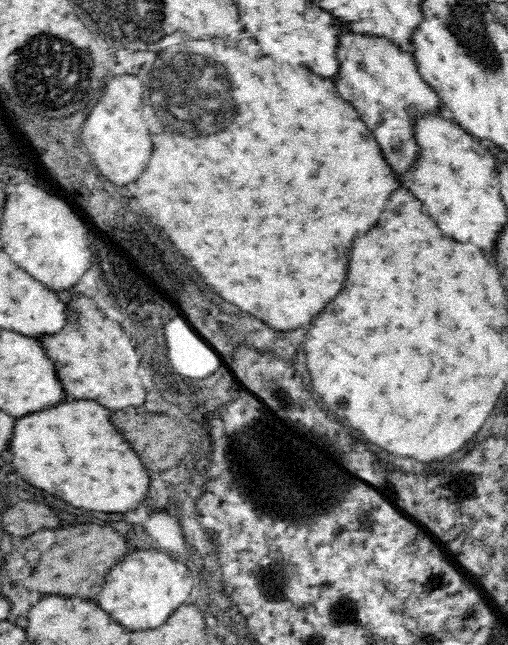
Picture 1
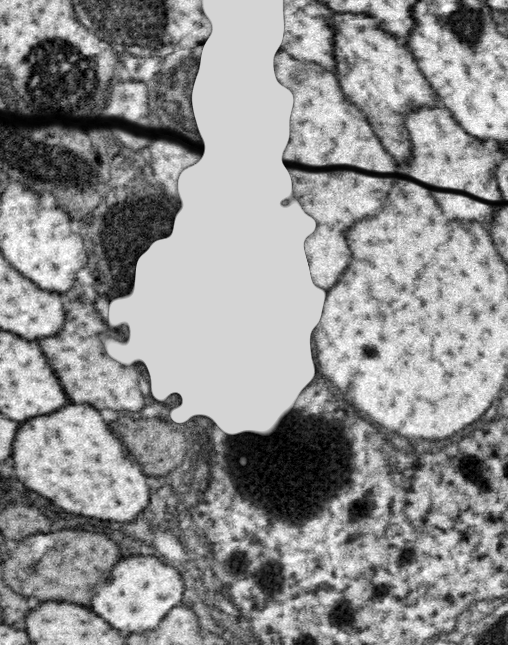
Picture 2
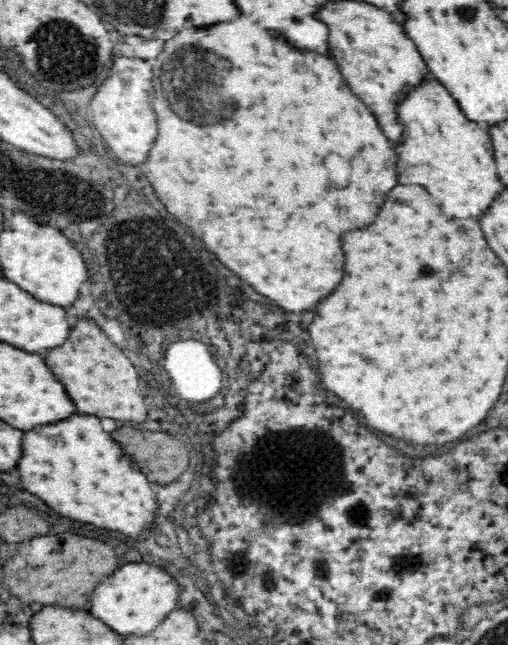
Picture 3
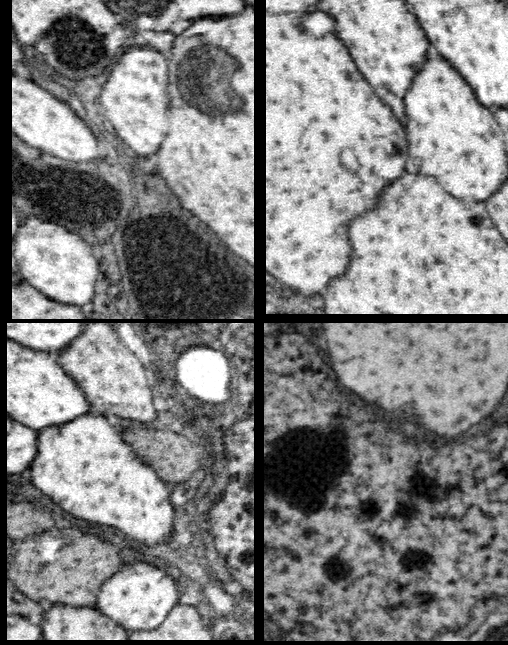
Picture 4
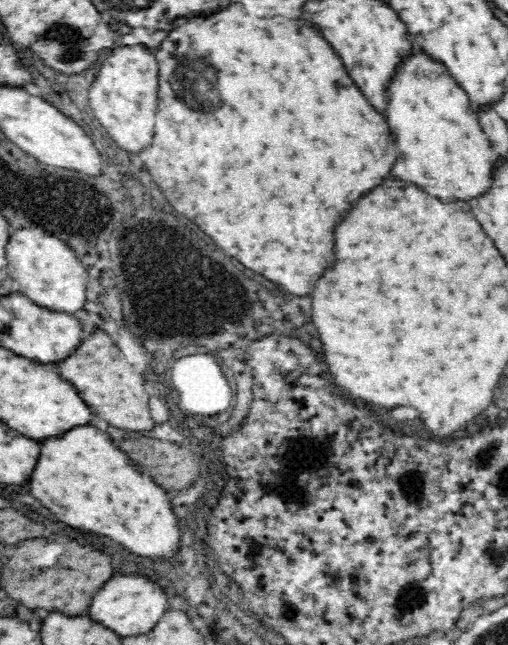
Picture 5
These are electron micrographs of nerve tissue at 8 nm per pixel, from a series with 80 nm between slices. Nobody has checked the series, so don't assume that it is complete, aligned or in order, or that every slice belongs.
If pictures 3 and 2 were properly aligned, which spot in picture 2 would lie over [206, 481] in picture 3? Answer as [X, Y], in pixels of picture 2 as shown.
[207, 475]

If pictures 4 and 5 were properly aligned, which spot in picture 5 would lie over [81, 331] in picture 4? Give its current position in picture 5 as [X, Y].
[75, 336]

